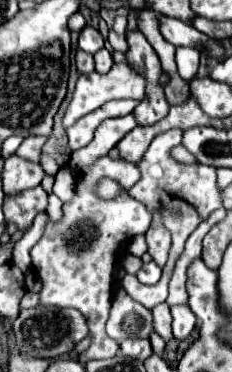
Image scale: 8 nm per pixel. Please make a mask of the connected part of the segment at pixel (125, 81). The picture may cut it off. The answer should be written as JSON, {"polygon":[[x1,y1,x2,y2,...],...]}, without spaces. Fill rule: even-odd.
{"polygon":[[114,63,108,73,92,71,80,75,72,103,64,115,64,127,74,125,80,117,112,99,142,99,144,89,146,77,126,63]]}

